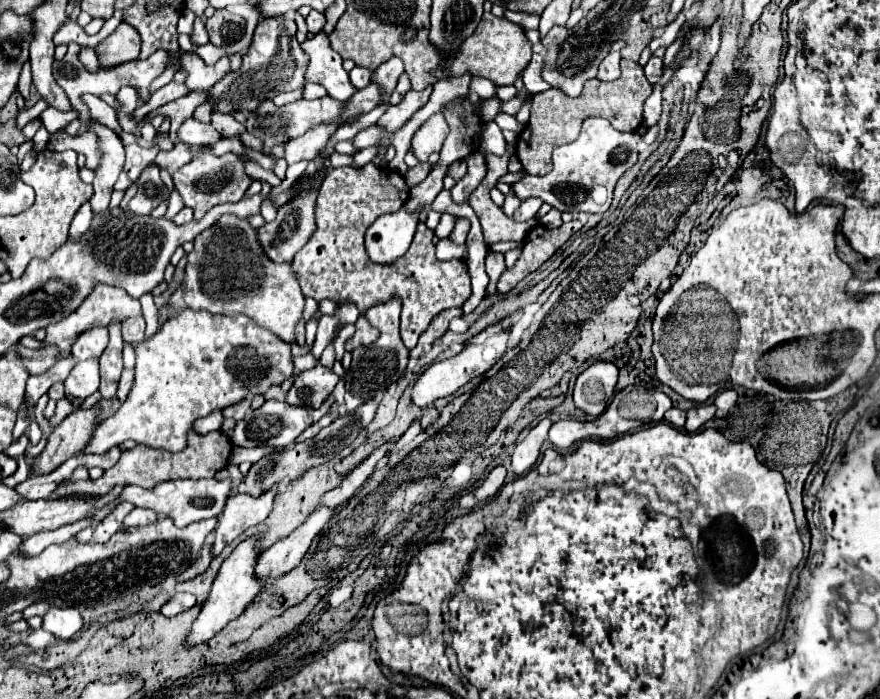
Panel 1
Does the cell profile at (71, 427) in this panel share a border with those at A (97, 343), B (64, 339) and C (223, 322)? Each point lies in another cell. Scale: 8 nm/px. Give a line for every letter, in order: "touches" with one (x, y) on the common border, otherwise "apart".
A: apart
B: apart
C: touches (89, 438)

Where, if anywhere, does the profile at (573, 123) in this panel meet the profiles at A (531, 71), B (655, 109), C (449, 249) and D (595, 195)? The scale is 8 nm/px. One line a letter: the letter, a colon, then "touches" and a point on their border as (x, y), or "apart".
A: touches (541, 92)
B: touches (644, 103)
C: apart
D: touches (575, 139)

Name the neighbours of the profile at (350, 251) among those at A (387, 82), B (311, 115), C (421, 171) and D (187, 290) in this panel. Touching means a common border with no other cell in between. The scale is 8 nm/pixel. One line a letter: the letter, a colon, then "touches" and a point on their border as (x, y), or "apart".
A: apart
B: apart
C: touches (406, 182)
D: touches (297, 281)

